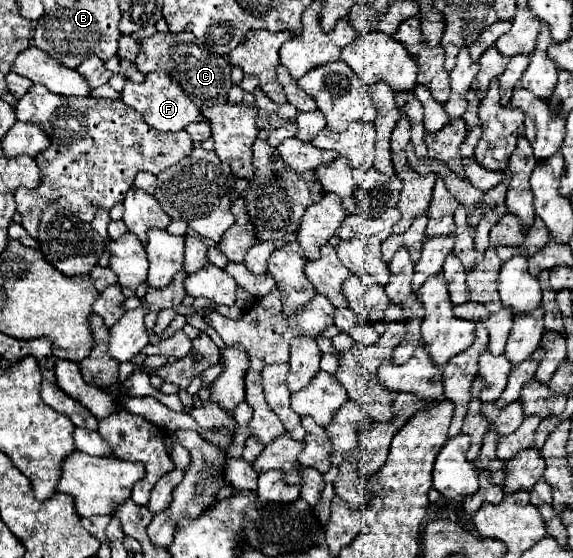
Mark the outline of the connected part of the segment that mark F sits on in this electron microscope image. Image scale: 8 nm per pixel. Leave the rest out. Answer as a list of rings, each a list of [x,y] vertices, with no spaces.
[[[150,72],[150,74],[146,74],[144,82],[140,82],[140,84],[134,84],[128,80],[122,90],[122,102],[126,102],[130,108],[138,110],[144,116],[144,120],[160,132],[176,132],[192,122],[204,120],[198,106],[182,92],[178,82],[170,80],[170,76],[166,72]]]

